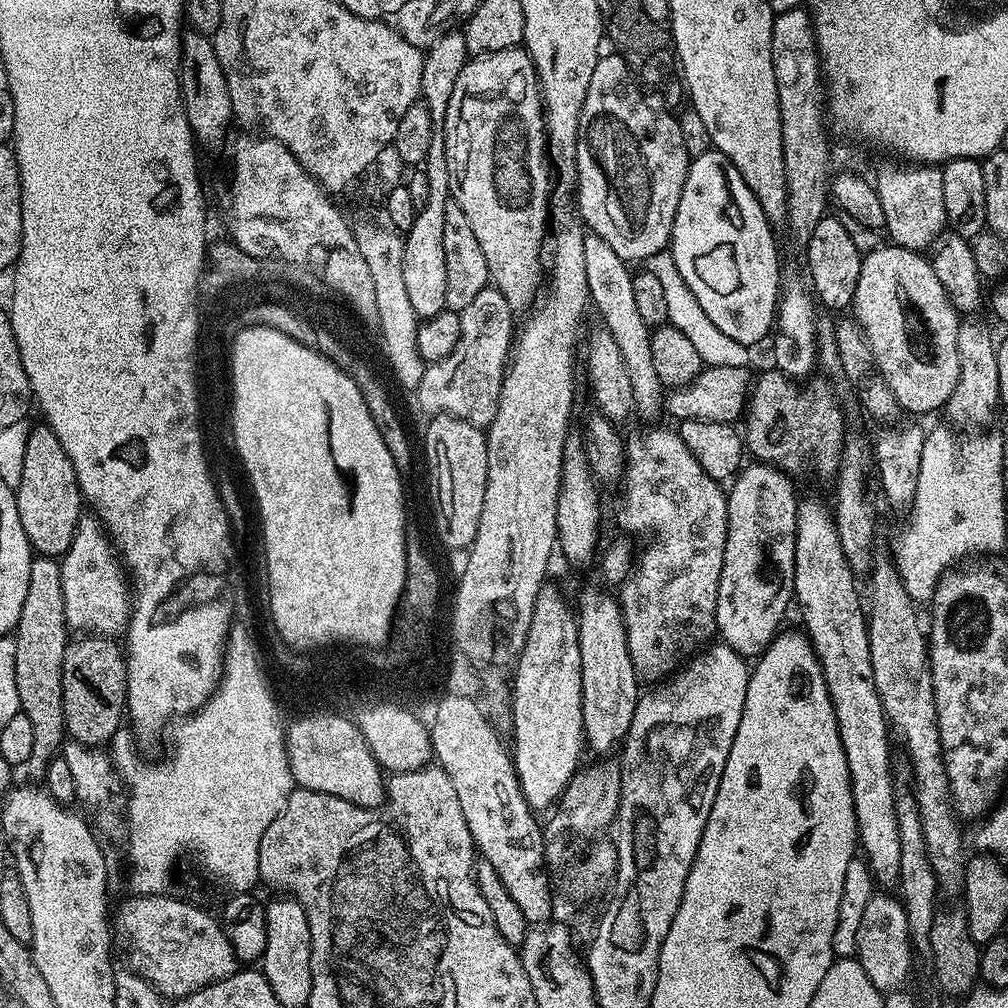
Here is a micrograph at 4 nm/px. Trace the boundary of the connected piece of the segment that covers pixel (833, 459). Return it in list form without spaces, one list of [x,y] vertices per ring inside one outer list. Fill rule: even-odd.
[[[779,370],[764,372],[755,377],[748,393],[744,415],[742,439],[747,453],[761,463],[771,464],[789,474],[795,474],[812,466],[818,473],[835,475],[840,469],[842,454],[846,445],[846,422],[844,414],[836,402],[836,396],[828,384],[812,384],[809,388],[799,388],[795,379],[789,378]]]

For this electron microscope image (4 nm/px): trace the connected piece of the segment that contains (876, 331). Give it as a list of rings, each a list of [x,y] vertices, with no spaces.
[[[881,246],[863,253],[851,311],[870,342],[876,368],[886,377],[890,390],[894,390],[894,398],[901,409],[905,413],[936,412],[939,408],[941,411],[958,386],[958,330],[962,317],[954,310],[946,290],[942,290],[942,282],[938,282],[938,274],[934,274],[931,263],[921,253],[899,246]]]

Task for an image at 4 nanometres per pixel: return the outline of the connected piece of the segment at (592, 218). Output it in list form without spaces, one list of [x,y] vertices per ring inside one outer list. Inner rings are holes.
[[[618,54],[611,55],[601,55],[594,66],[594,75],[586,90],[586,102],[582,102],[576,143],[576,207],[587,231],[604,239],[618,253],[618,258],[647,262],[651,256],[669,247],[674,214],[678,210],[678,198],[682,198],[690,157],[682,142],[679,119],[651,108],[644,101],[645,93],[628,71],[628,63]]]

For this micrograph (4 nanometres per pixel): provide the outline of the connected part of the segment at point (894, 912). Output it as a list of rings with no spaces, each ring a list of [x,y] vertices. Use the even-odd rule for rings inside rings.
[[[877,891],[869,898],[862,920],[858,925],[855,959],[860,961],[862,970],[874,982],[874,986],[882,994],[903,989],[912,972],[914,949],[912,936],[908,932],[908,919],[903,903],[895,895],[887,891]]]

